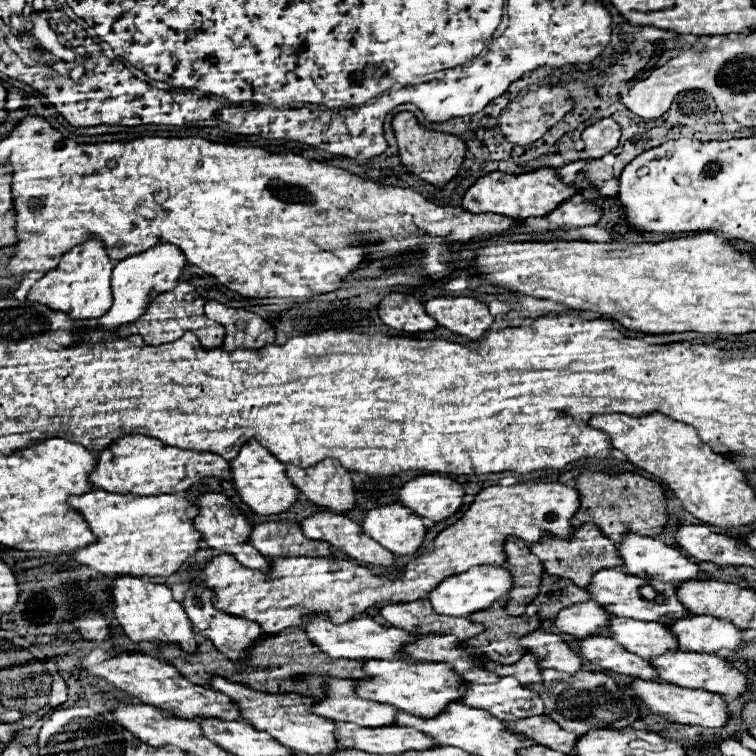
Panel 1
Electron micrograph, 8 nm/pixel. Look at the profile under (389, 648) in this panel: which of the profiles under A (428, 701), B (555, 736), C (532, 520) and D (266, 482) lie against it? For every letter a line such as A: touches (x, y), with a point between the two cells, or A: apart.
A: touches (381, 658)
B: apart
C: touches (329, 618)
D: apart

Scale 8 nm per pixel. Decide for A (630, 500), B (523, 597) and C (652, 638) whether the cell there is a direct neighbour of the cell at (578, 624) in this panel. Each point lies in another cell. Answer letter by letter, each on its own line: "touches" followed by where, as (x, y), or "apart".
A: apart
B: apart
C: touches (606, 624)

